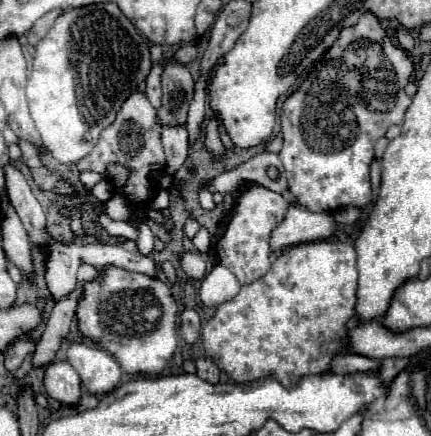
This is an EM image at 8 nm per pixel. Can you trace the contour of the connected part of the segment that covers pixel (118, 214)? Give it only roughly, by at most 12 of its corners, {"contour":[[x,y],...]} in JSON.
{"contour":[[117,191],[107,203],[107,215],[115,221],[129,221],[129,201]]}

